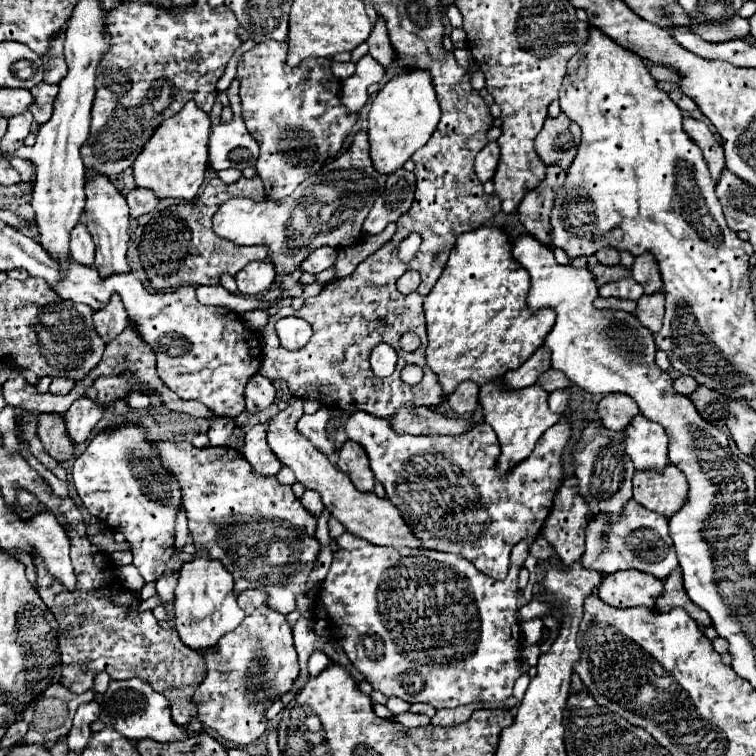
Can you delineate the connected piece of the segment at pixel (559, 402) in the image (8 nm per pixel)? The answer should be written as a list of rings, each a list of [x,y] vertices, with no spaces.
[[[570,389],[552,391],[552,393],[550,393],[550,399],[548,399],[550,409],[552,409],[554,413],[562,413],[562,411],[566,409],[566,405],[568,405],[568,399],[570,399]]]

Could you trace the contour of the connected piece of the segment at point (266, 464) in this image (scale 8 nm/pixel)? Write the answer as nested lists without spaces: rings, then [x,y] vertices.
[[[254,425],[248,429],[242,455],[252,465],[252,471],[262,477],[276,475],[282,467],[282,463],[276,459],[276,455],[272,453],[272,449],[266,443],[266,427],[264,425]]]

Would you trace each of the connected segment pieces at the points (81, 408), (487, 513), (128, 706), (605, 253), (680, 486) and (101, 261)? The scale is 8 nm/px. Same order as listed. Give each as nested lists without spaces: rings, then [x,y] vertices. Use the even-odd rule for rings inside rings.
[[[86,397],[78,399],[70,407],[70,411],[64,415],[66,431],[68,431],[70,441],[74,441],[76,445],[78,443],[84,443],[92,435],[92,429],[100,421],[102,413],[104,413],[104,407],[102,405],[96,405],[94,401],[90,401]]]
[[[352,413],[344,421],[344,431],[352,441],[360,443],[366,449],[376,481],[384,485],[388,499],[400,509],[404,521],[424,543],[424,547],[456,553],[474,563],[478,571],[492,579],[504,579],[508,575],[510,551],[516,543],[520,543],[528,535],[538,535],[542,531],[542,525],[552,509],[552,499],[564,477],[562,453],[572,435],[566,417],[560,417],[560,421],[540,437],[530,457],[520,461],[520,465],[516,465],[516,469],[512,469],[508,477],[496,477],[496,457],[500,445],[496,441],[496,433],[492,433],[492,427],[488,423],[480,423],[458,437],[416,437],[396,433],[388,419],[368,417],[368,413]]]
[[[128,679],[128,681],[110,681],[110,687],[104,695],[102,703],[104,715],[92,723],[92,731],[100,731],[104,727],[114,727],[118,733],[128,737],[130,741],[140,739],[154,739],[158,743],[170,743],[170,741],[182,741],[188,737],[184,727],[174,725],[170,717],[170,703],[162,693],[156,693],[146,681],[142,679]]]
[[[602,249],[596,253],[596,259],[598,259],[598,263],[604,263],[604,265],[618,265],[620,263],[620,255],[616,249]]]
[[[668,465],[668,469],[664,469],[662,473],[652,473],[652,469],[636,471],[632,483],[634,501],[664,517],[670,517],[686,501],[686,477],[674,465]]]
[[[94,171],[94,179],[86,181],[86,227],[96,243],[96,261],[94,267],[102,277],[108,277],[112,273],[128,273],[128,261],[126,261],[126,247],[130,241],[128,235],[128,205],[126,199],[120,195],[120,191],[110,183],[108,177]]]

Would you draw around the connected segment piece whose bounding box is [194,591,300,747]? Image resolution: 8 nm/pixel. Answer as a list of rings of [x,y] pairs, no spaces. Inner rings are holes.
[[[264,591],[240,593],[238,605],[246,611],[246,619],[240,623],[240,627],[236,627],[232,633],[226,633],[220,639],[216,651],[204,653],[208,675],[202,681],[202,685],[196,689],[194,699],[200,711],[198,719],[206,727],[214,729],[222,739],[236,743],[238,747],[246,747],[266,731],[266,717],[264,717],[266,709],[274,699],[290,691],[300,669],[298,669],[298,653],[294,649],[292,629],[284,615],[276,613],[274,609],[268,609],[268,597],[264,597]],[[240,631],[246,631],[246,635],[238,635]],[[256,641],[260,641],[262,645],[260,661],[252,659],[258,657],[258,647],[244,649],[244,645],[256,645]],[[268,695],[274,697],[268,699]]]

